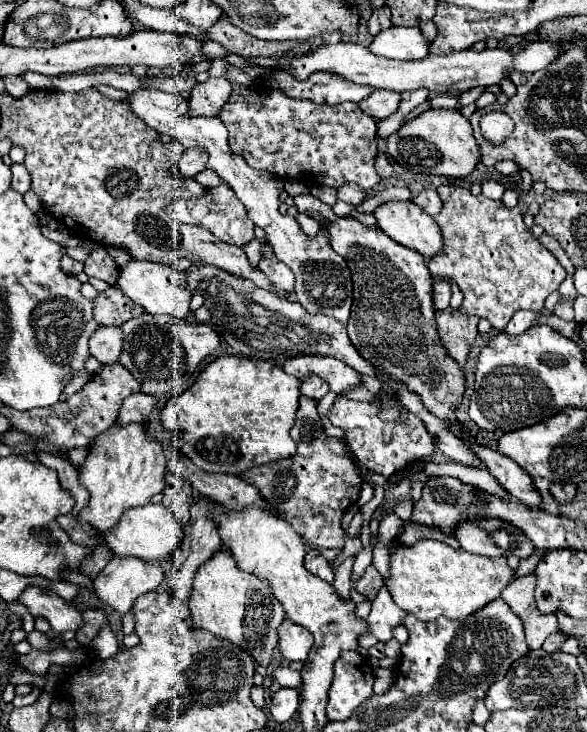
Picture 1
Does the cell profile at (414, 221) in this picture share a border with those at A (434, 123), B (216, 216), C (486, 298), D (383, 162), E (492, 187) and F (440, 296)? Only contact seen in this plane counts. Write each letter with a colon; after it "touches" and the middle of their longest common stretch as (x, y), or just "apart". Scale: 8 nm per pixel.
A: apart
B: apart
C: touches (441, 238)
D: apart
E: apart
F: apart

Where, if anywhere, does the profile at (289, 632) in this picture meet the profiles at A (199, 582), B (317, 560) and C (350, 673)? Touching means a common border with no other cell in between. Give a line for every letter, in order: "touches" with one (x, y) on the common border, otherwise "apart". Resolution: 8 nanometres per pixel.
A: touches (277, 634)
B: apart
C: apart

